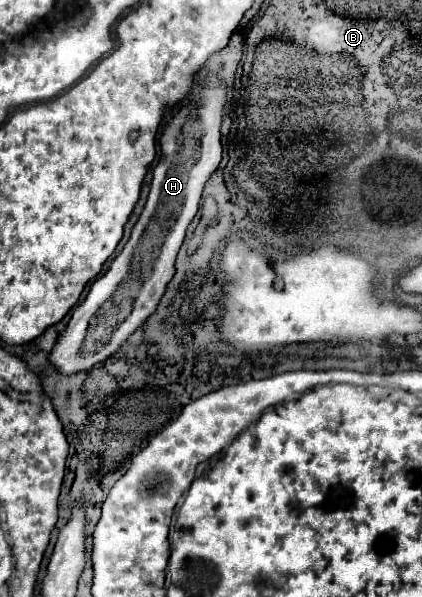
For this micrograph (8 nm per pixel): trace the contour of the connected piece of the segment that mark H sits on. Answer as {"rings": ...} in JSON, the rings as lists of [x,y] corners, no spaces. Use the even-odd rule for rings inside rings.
{"rings":[[[205,85],[201,99],[197,103],[191,103],[187,107],[181,107],[181,111],[167,123],[163,135],[161,135],[161,159],[157,167],[153,169],[153,181],[151,181],[151,191],[145,203],[145,209],[135,223],[129,241],[125,243],[123,251],[111,261],[109,269],[91,285],[89,295],[85,301],[73,311],[65,331],[59,335],[57,345],[49,353],[49,363],[61,373],[61,375],[77,375],[81,371],[89,371],[91,367],[103,363],[109,359],[145,321],[151,317],[165,293],[167,283],[175,275],[175,257],[177,251],[185,239],[187,227],[191,219],[197,213],[199,199],[203,185],[207,183],[209,175],[217,169],[221,161],[221,109],[223,109],[223,85]],[[97,313],[97,333],[91,331],[91,319]]]}

